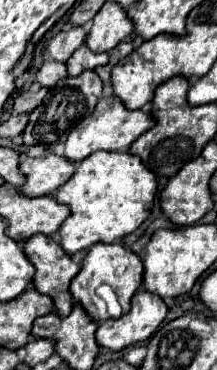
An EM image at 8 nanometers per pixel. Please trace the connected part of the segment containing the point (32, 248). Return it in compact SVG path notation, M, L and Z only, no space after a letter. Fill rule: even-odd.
M36 234L26 240L24 254L36 270L32 286L52 298L58 316L68 316L72 310L68 284L80 270L80 264L72 262L60 244L56 240L50 242L50 238L44 234Z

